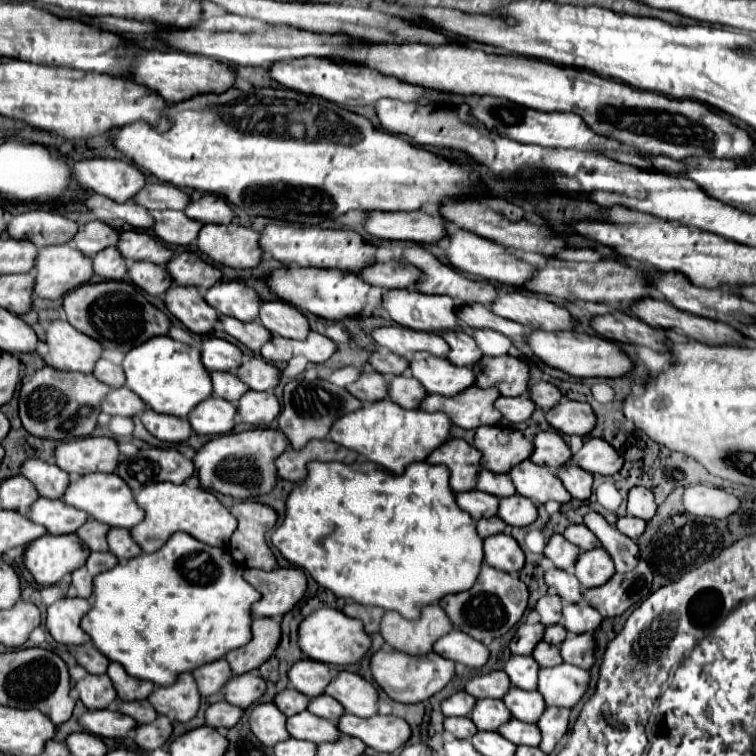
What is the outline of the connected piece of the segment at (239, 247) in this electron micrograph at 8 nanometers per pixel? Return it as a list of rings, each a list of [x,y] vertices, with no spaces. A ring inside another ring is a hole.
[[[204,225],[196,245],[216,263],[234,269],[254,269],[262,261],[260,233],[242,225]]]

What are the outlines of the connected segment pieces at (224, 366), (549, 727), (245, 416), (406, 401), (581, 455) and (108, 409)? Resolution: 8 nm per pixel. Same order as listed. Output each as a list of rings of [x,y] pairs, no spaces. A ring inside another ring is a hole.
[[[208,337],[202,343],[202,363],[208,371],[234,373],[242,365],[242,351],[226,339]]]
[[[548,707],[544,711],[544,715],[538,721],[538,727],[542,731],[542,743],[540,749],[544,753],[552,753],[558,743],[564,739],[564,735],[568,733],[568,723],[570,723],[570,711],[568,709],[556,709],[556,707]]]
[[[248,391],[238,403],[238,415],[244,423],[266,427],[270,425],[276,415],[280,413],[280,403],[274,393],[260,393],[260,391]]]
[[[398,375],[392,379],[388,387],[388,395],[392,401],[396,401],[404,409],[418,409],[422,399],[428,395],[428,391],[410,375]]]
[[[592,437],[584,441],[582,449],[574,453],[572,461],[578,467],[598,475],[614,475],[624,465],[624,459],[610,443],[606,443],[604,439],[592,439]]]
[[[126,387],[112,389],[106,399],[102,401],[102,411],[108,415],[122,415],[122,417],[134,417],[146,409],[146,403],[132,393]]]

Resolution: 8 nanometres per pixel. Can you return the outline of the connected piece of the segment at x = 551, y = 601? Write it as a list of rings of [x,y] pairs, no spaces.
[[[546,595],[536,603],[536,611],[540,613],[540,621],[548,625],[562,623],[562,599],[558,595]]]

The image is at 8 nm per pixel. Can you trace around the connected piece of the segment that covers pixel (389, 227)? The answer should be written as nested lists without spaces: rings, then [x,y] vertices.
[[[376,211],[370,213],[364,229],[378,239],[438,243],[448,233],[448,221],[442,215],[428,215],[424,211]]]

